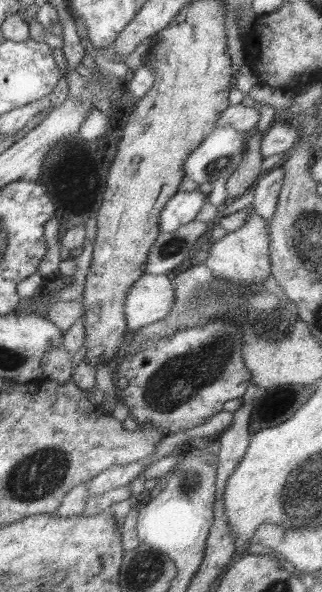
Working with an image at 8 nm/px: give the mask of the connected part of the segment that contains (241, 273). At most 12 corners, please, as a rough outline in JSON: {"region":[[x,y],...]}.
{"region":[[252,209],[205,259],[234,287],[271,275],[269,221]]}

